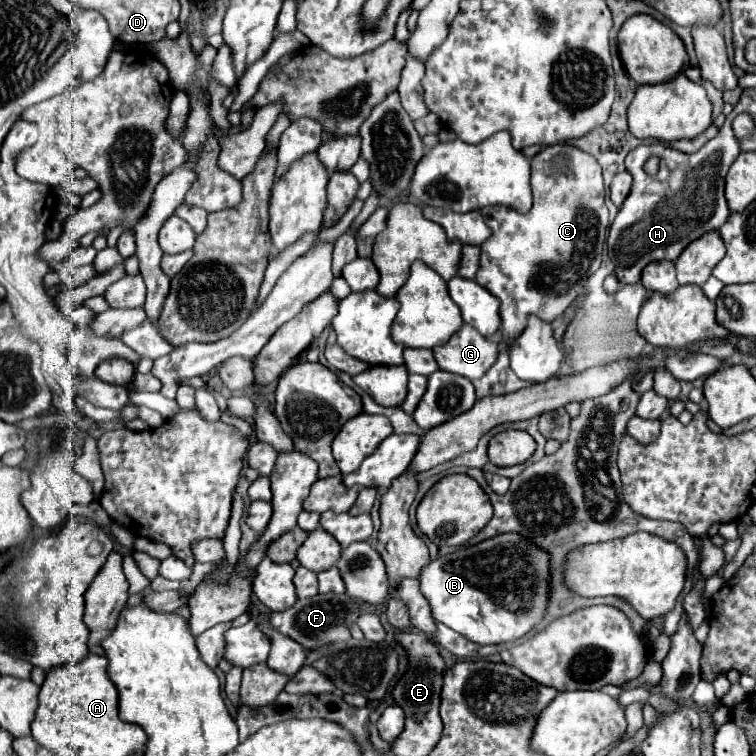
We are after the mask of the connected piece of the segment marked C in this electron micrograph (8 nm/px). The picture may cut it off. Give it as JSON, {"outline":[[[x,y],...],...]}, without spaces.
{"outline":[[[564,144],[544,148],[530,162],[534,204],[528,214],[518,214],[506,206],[486,206],[480,210],[492,234],[480,246],[480,270],[476,274],[476,282],[500,300],[500,332],[504,348],[510,348],[514,344],[514,338],[522,334],[522,328],[526,328],[530,316],[542,318],[544,322],[554,322],[558,316],[566,312],[572,300],[586,286],[590,274],[594,274],[600,268],[600,256],[608,228],[602,168],[598,166],[594,156],[578,150],[576,146]]]}

